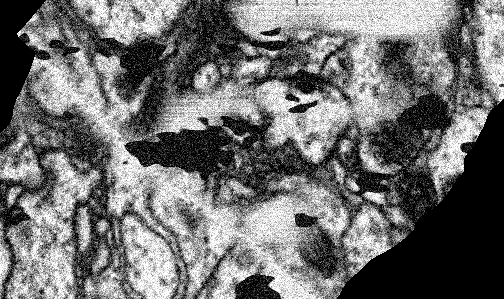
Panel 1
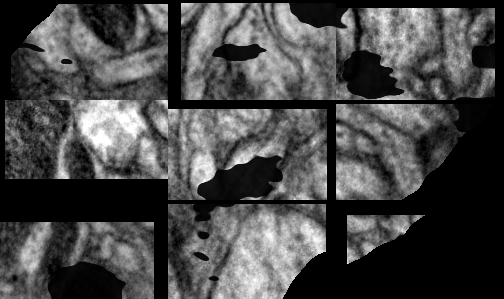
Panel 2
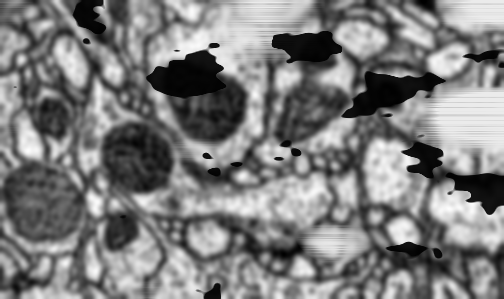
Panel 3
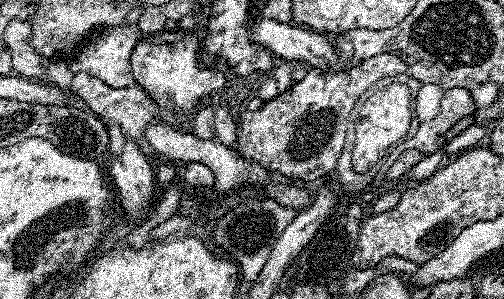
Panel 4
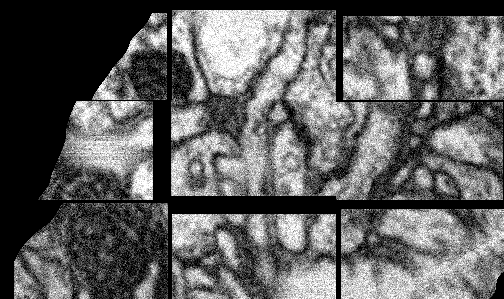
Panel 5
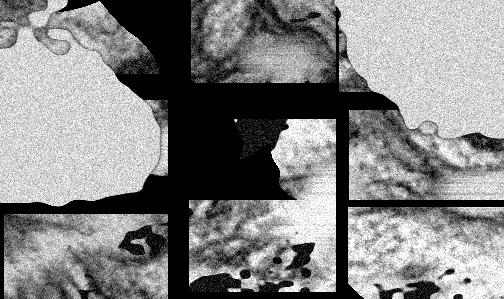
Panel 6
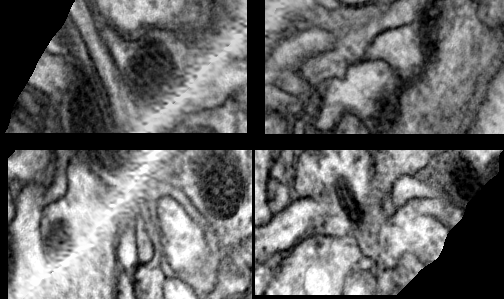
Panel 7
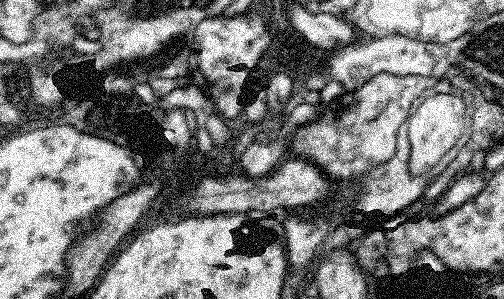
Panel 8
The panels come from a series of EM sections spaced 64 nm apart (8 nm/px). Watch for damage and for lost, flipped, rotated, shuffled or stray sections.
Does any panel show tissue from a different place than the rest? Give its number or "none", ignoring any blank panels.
3

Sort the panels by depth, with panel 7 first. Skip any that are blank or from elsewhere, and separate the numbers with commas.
7, 4, 1, 8, 2, 5, 6

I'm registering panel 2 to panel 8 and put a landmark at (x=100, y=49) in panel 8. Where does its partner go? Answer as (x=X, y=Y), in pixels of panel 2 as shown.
(x=25, y=277)

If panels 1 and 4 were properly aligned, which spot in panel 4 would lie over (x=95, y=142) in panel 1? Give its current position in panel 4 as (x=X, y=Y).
(x=325, y=238)

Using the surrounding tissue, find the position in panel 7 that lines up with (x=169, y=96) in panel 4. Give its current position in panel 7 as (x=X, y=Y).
(x=341, y=75)

